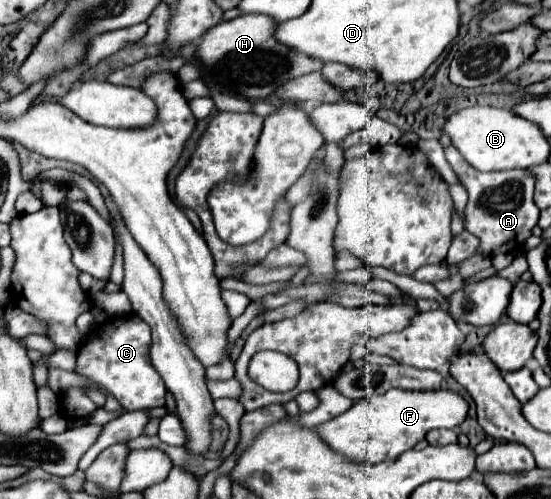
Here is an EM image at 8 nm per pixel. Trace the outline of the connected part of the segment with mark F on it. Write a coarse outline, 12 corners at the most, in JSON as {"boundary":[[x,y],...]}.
{"boundary":[[389,389],[317,427],[357,463],[397,459],[469,403]]}

